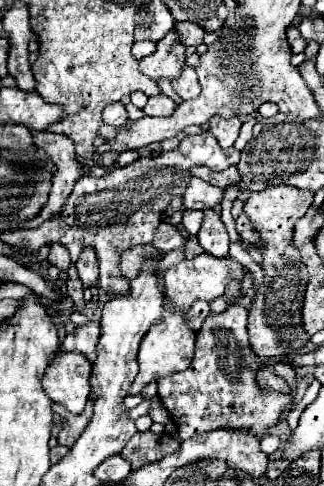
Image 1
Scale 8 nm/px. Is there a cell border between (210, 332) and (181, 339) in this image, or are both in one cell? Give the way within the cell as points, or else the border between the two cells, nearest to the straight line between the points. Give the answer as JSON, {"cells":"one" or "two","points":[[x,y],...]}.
{"cells":"two","points":[[157,381],[159,378],[169,376],[169,374],[179,373],[180,371],[187,370],[187,368],[191,365],[194,356],[196,333]]}

